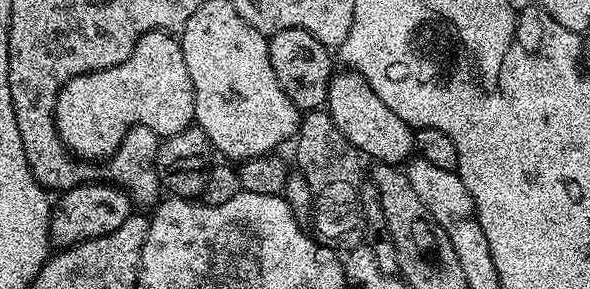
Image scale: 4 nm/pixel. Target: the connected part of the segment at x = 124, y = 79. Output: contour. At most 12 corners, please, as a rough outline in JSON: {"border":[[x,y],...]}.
{"border":[[168,30],[56,95],[56,135],[100,162],[139,124],[193,127],[194,86]]}

